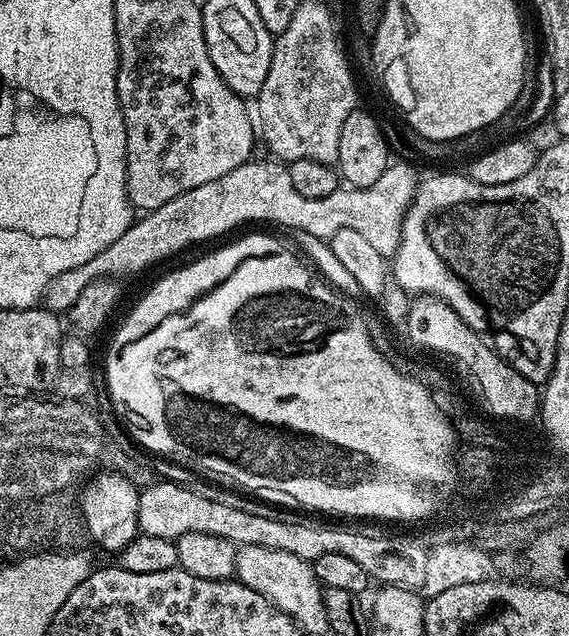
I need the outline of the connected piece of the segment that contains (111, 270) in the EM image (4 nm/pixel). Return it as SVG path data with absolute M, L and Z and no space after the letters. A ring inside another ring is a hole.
M252 158L237 166L237 170L229 170L229 174L221 174L221 178L205 182L205 186L185 190L185 194L177 194L173 202L165 202L165 206L150 209L146 214L140 215L143 217L140 220L138 217L125 230L125 234L101 250L101 254L89 258L89 262L73 270L65 270L65 274L59 274L47 287L46 309L58 314L70 313L77 298L81 298L85 286L95 280L143 272L158 260L167 260L202 240L215 240L254 220L292 228L292 233L295 234L304 231L325 241L330 241L340 230L348 228L361 234L361 238L366 238L381 255L394 257L399 248L403 219L415 200L417 179L415 180L415 172L409 165L388 163L385 174L381 174L381 178L377 178L377 182L368 188L341 186L333 190L329 198L304 198L298 190L293 190L293 182L289 179L286 167L274 159L266 159Z

